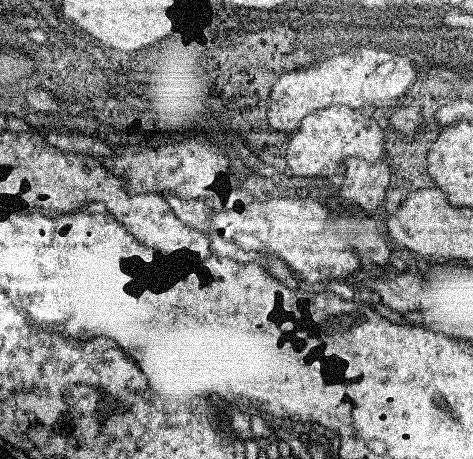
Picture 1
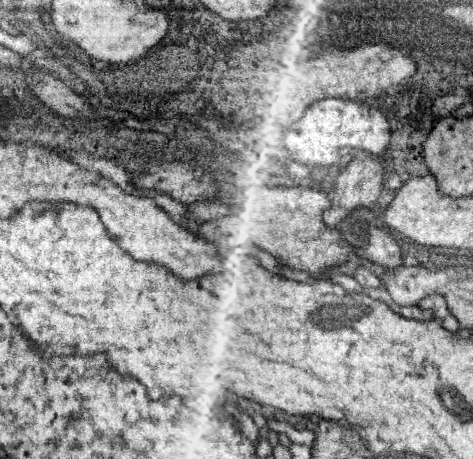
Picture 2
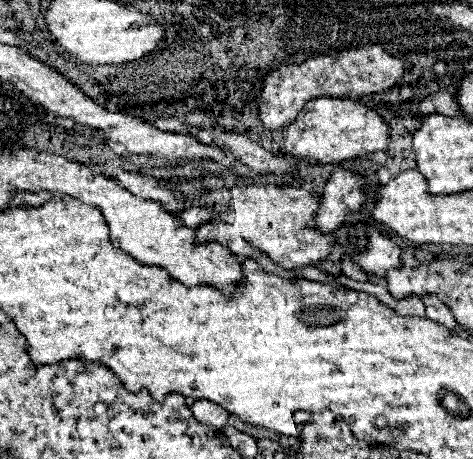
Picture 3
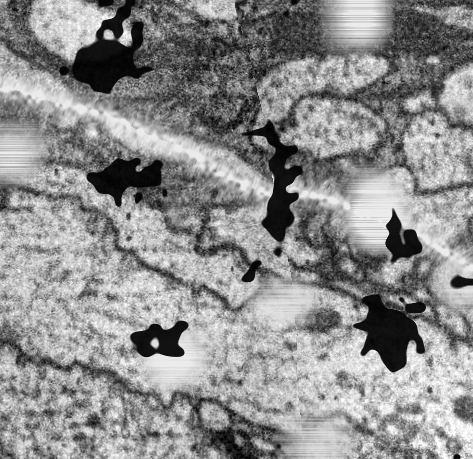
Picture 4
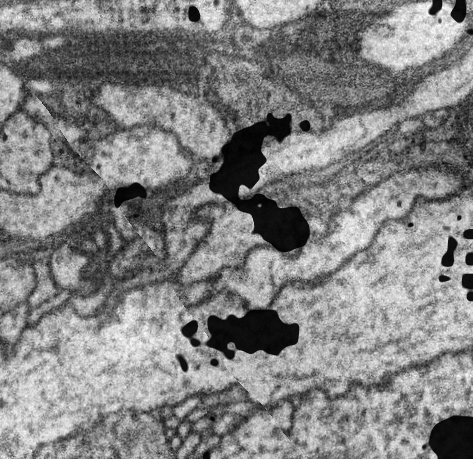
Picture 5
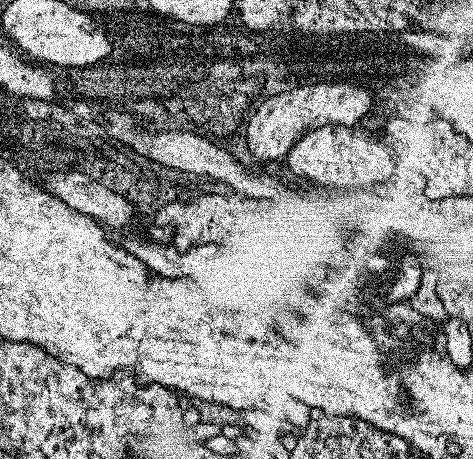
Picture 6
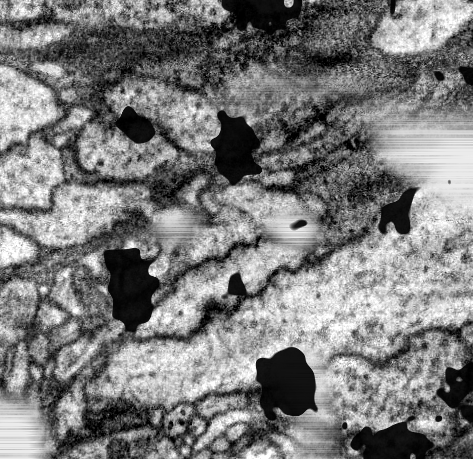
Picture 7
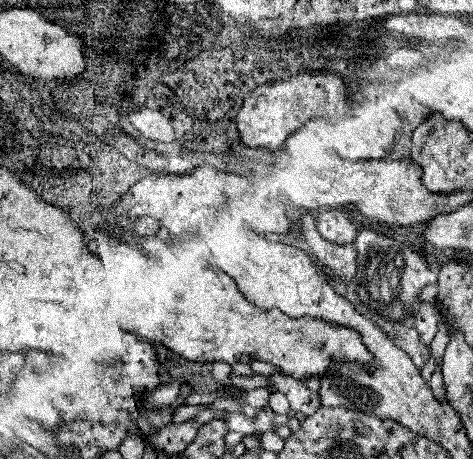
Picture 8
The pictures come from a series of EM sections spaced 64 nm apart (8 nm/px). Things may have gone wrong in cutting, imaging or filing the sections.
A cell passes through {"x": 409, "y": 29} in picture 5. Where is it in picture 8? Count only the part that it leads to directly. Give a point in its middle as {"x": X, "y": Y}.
{"x": 40, "y": 50}

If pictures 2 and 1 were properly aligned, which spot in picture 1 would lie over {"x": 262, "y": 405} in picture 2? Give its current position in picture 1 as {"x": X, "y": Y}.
{"x": 259, "y": 415}

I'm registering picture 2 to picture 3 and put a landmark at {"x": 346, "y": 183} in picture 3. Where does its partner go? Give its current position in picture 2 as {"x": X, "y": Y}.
{"x": 352, "y": 185}

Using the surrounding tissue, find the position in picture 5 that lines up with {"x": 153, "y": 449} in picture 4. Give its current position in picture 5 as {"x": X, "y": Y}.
{"x": 339, "y": 447}

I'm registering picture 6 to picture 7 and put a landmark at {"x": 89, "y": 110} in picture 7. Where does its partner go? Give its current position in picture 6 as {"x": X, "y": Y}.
{"x": 378, "y": 120}

